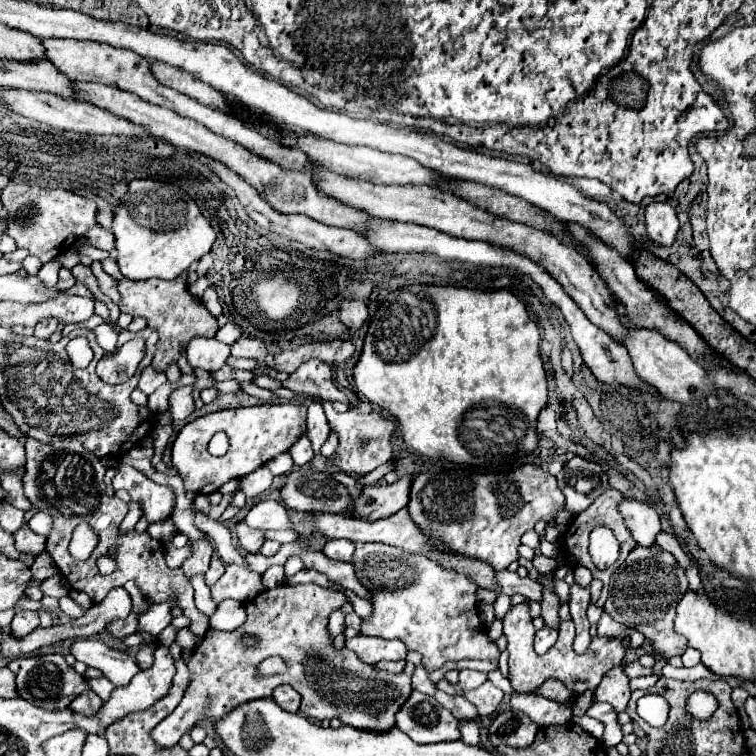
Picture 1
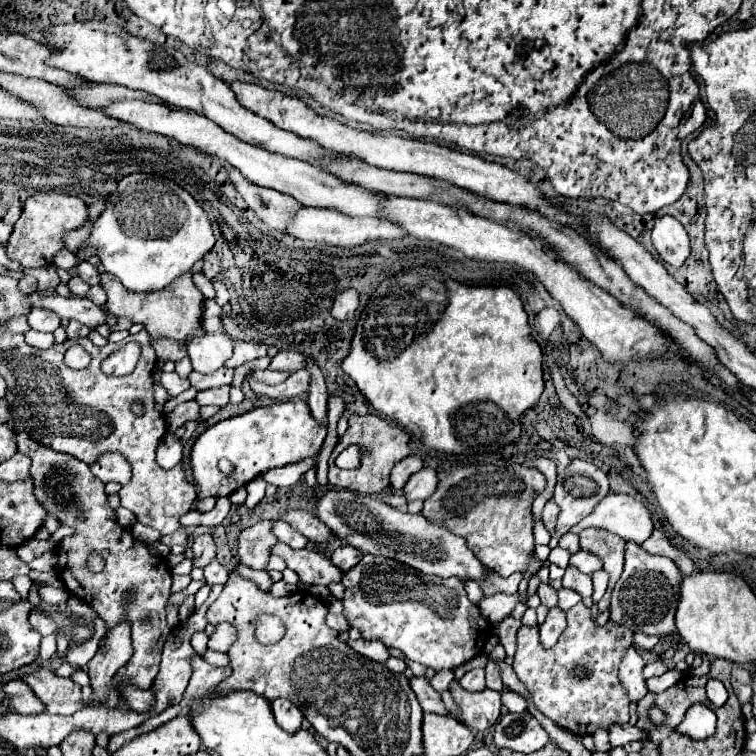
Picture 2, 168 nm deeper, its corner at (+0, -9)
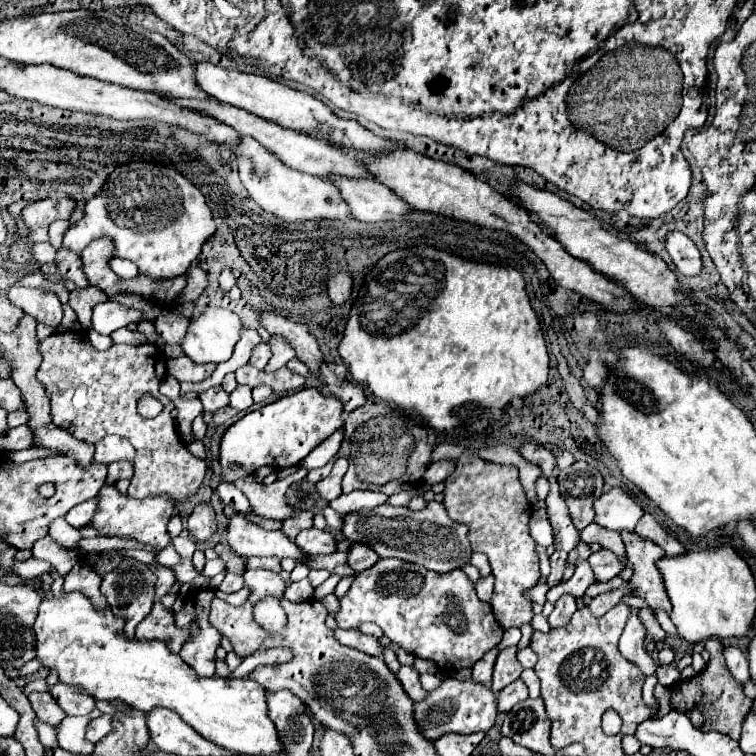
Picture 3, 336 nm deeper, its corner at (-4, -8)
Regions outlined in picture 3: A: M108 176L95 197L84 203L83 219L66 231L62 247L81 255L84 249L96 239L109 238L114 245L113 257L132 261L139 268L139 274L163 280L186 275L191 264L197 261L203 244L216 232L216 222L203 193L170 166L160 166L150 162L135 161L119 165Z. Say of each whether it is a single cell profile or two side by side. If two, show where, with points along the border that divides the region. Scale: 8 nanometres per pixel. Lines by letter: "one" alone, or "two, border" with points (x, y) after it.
A: one

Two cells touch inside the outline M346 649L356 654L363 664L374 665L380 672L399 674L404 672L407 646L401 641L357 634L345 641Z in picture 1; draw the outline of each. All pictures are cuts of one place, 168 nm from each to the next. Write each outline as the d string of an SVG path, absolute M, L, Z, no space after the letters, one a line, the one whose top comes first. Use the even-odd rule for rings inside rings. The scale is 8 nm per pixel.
M357 634L345 641L346 649L356 654L363 664L374 665L380 661L407 659L407 646L401 641Z
M380 661L377 664L374 664L375 670L379 670L380 672L399 674L404 672L406 667L406 661Z

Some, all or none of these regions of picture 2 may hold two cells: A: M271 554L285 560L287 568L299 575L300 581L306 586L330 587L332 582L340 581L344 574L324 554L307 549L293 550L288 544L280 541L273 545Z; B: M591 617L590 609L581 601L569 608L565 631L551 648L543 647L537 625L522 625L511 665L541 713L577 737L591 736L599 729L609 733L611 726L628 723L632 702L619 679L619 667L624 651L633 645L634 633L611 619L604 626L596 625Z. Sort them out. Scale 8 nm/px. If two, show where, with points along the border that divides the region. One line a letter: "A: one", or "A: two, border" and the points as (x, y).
A: one
B: one

